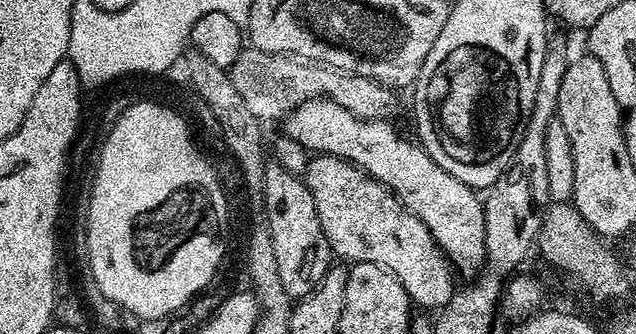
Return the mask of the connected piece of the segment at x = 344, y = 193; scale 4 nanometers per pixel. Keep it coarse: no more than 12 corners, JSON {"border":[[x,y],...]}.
{"border":[[348,160],[305,183],[338,259],[373,262],[412,305],[457,290],[425,222]]}

